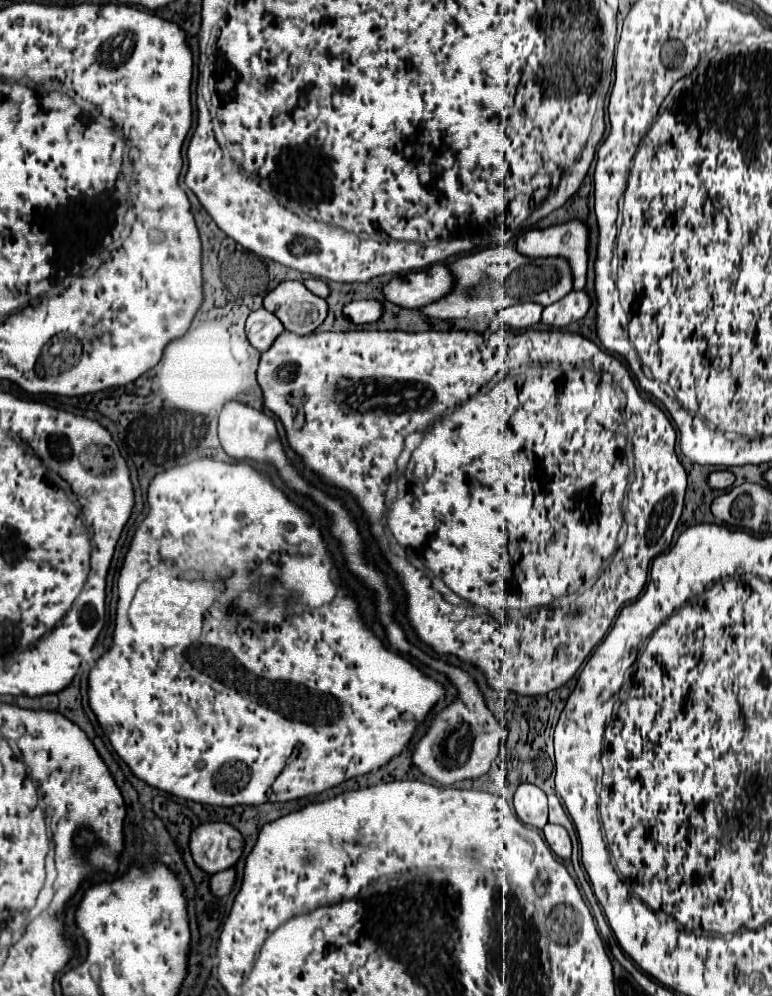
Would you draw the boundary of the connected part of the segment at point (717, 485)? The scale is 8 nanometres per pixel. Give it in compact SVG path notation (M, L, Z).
M717 470L717 472L711 472L707 476L707 484L709 488L715 488L715 490L725 490L733 484L735 476L729 472L729 470Z

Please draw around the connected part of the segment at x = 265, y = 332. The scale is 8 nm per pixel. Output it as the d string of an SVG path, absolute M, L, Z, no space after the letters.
M263 308L251 312L247 318L247 326L245 326L247 340L259 352L265 352L281 332L283 332L283 324L279 322L279 318Z

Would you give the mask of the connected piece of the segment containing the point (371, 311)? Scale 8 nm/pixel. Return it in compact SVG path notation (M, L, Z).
M361 300L361 302L349 302L343 306L343 314L353 324L367 324L377 322L381 316L381 304L375 300Z

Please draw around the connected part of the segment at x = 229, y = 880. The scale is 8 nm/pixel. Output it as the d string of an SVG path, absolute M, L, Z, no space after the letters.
M229 868L229 870L223 870L223 872L217 872L211 876L209 880L209 888L211 888L211 894L213 896L227 896L231 892L235 884L235 870Z

